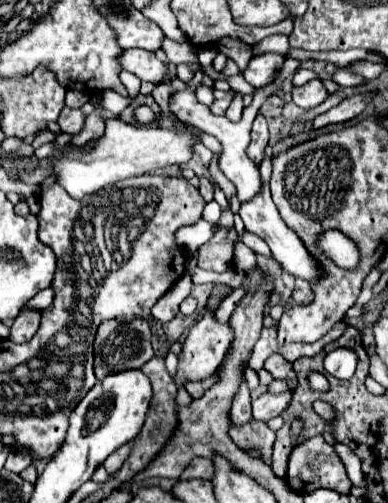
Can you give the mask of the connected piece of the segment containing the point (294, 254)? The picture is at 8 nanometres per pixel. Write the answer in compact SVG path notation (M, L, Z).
M266 157L262 161L262 165L260 165L260 177L262 177L262 183L264 183L262 191L256 193L248 203L240 205L240 217L242 217L244 225L246 225L246 231L250 231L250 233L258 235L260 239L264 239L268 243L274 259L278 263L282 263L288 273L292 273L294 277L302 277L306 281L318 279L320 277L320 267L316 265L312 255L306 251L304 243L300 243L298 235L294 235L292 229L288 229L288 225L280 217L280 213L278 213L278 209L276 209L276 205L274 205L274 201L270 197L270 173L272 173L272 157Z

